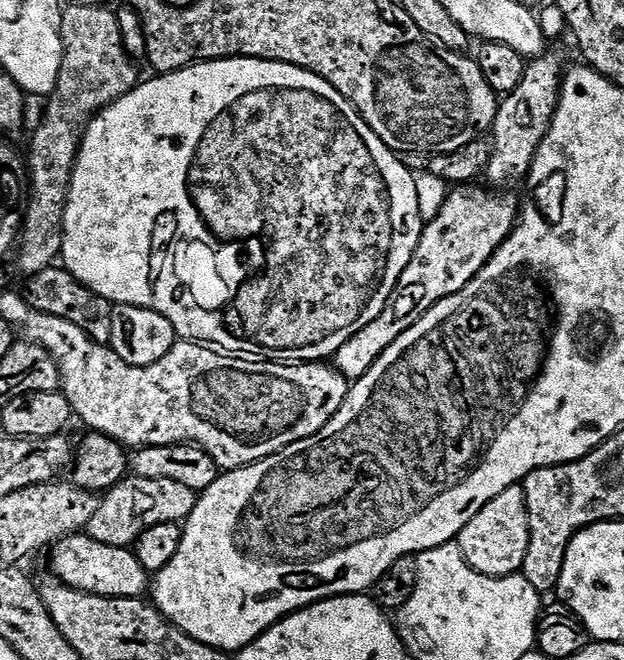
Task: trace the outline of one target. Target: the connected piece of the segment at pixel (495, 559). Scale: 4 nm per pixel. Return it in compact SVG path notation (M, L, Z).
M520 484L498 494L461 530L458 543L466 562L487 576L514 576L523 569L526 550L530 546L530 518L526 510L526 494Z

